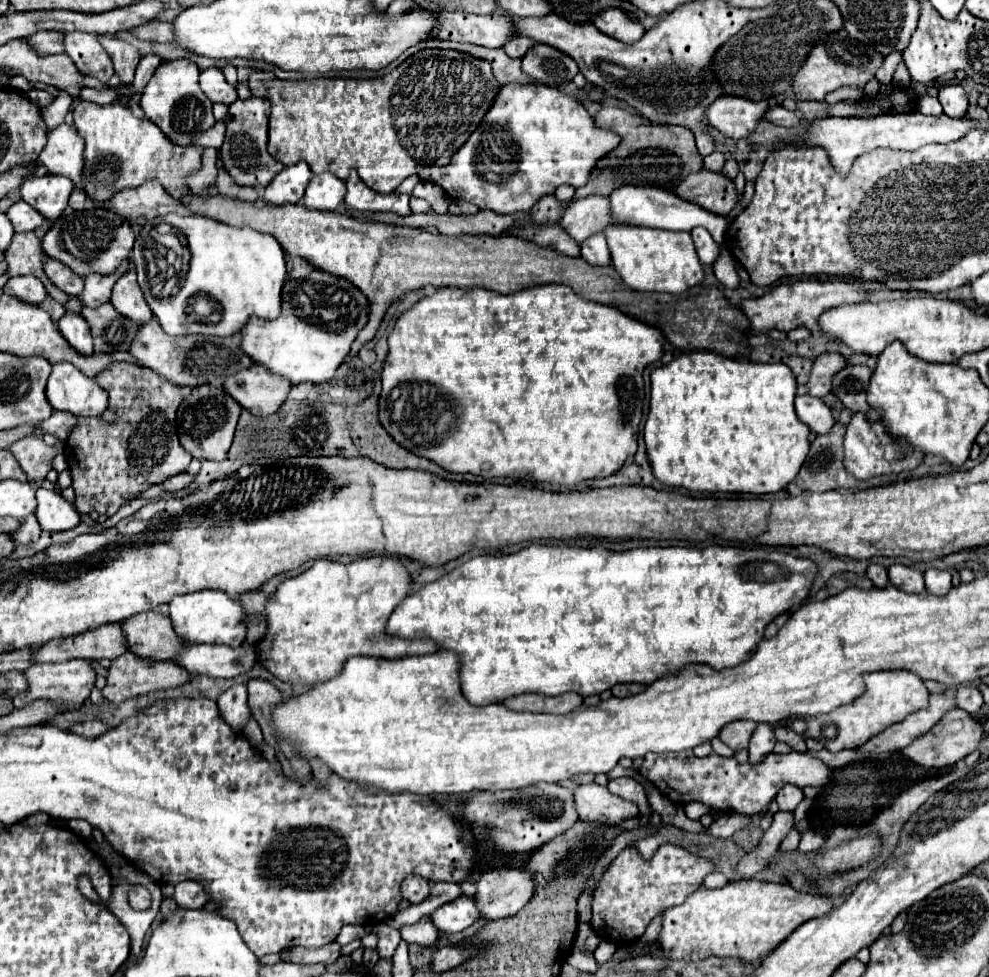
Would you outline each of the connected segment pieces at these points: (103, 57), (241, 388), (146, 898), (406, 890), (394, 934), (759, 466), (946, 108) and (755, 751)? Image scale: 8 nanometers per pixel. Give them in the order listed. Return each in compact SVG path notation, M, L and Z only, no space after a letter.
M67 32L65 54L71 56L79 72L85 72L85 76L95 76L101 82L109 82L113 76L113 62L109 60L109 54L103 50L95 34Z
M255 364L225 380L225 390L251 414L269 416L281 408L291 390L291 382L273 376L269 368Z
M133 886L129 892L129 904L133 910L147 910L151 906L151 894L145 886Z
M409 876L401 884L401 894L411 904L423 902L429 896L429 890L431 890L431 882L425 880L425 878L421 878L421 876Z
M379 924L377 930L379 930L379 944L377 944L377 950L379 950L381 958L389 958L389 956L393 956L397 944L401 942L401 934L399 934L399 930L395 930L395 928L387 926L387 924Z
M705 350L683 354L675 358L673 362L661 368L655 368L651 372L651 402L649 402L647 422L645 422L645 444L647 444L647 454L651 458L653 474L657 476L657 480L661 480L667 486L681 486L693 492L743 492L743 494L779 492L797 476L809 452L811 430L795 414L795 406L793 406L795 390L797 390L795 376L785 364L753 364L753 362L743 362L743 360L731 360L731 358L705 352Z
M947 84L939 88L939 102L943 104L943 112L953 118L963 118L969 106L967 94L961 84Z
M759 724L757 732L753 734L749 742L749 764L759 764L769 752L773 752L775 746L775 736L773 736L773 726L771 724Z

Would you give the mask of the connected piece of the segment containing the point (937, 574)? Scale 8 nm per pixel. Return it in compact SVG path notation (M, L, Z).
M929 568L925 572L925 588L935 596L945 596L951 590L951 572Z

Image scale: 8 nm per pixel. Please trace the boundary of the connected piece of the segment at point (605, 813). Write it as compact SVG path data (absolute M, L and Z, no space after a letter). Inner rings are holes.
M595 782L575 788L575 806L579 818L585 822L619 824L623 820L641 816L639 806L635 802L623 800Z

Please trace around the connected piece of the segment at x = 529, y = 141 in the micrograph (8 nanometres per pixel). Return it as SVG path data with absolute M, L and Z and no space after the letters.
M511 82L499 88L493 108L461 146L461 152L425 180L439 184L451 200L467 200L479 210L513 214L529 210L541 196L555 194L561 184L575 188L585 184L593 164L619 142L615 132L595 126L577 98L545 84Z

